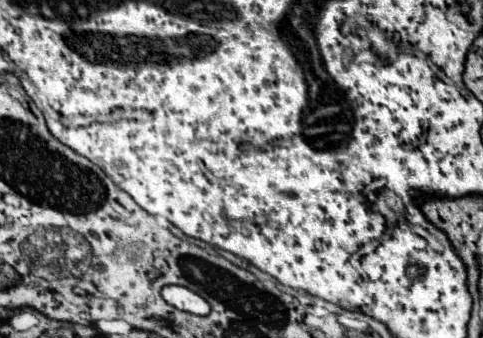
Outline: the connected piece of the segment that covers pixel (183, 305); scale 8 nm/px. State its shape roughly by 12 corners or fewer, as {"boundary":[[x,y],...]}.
{"boundary":[[165,285],[169,305],[193,315],[207,315],[209,303],[181,285]]}

